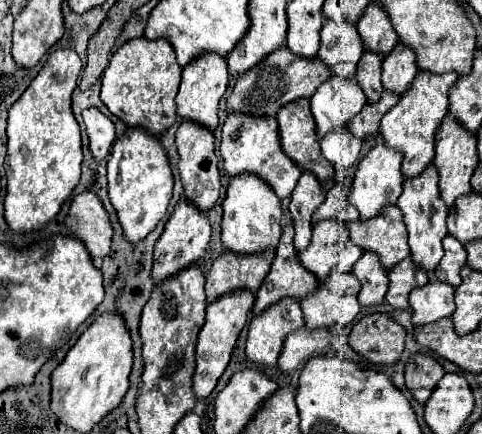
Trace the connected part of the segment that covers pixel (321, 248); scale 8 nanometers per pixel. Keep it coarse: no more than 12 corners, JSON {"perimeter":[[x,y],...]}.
{"perimeter":[[313,224],[299,260],[325,282],[337,266],[349,272],[361,248],[347,226]]}

